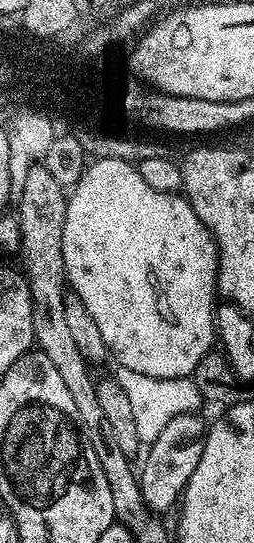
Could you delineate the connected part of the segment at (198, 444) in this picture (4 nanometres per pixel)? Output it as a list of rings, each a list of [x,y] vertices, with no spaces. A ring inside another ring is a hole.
[[[193,413],[174,417],[147,449],[149,452],[144,466],[142,470],[140,468],[138,474],[139,482],[146,506],[157,514],[164,514],[164,511],[177,505],[188,480],[199,466],[206,444],[208,426],[198,417],[200,416]]]

